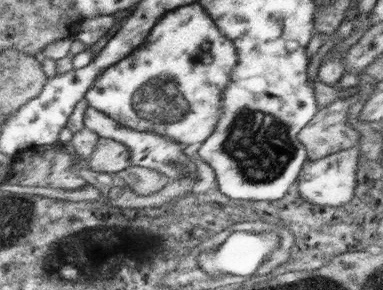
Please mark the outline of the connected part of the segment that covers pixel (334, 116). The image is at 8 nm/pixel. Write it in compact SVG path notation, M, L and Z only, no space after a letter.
M342 98L327 104L297 132L299 140L306 149L309 159L321 159L332 153L347 150L362 142L359 132L353 130L345 123L347 109L339 103Z

